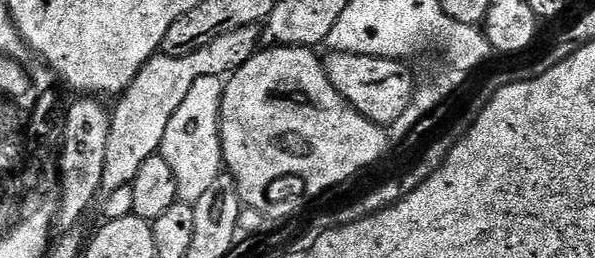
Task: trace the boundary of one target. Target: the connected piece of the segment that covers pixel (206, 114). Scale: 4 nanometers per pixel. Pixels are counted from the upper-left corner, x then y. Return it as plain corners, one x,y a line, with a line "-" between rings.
215,78
194,80
192,86
185,91
183,98
176,103
176,111
168,118
166,128
162,132
158,154
169,165
173,180
176,182
177,191
192,190
191,192
199,192
205,189
206,184
211,183
208,181
215,176
216,169
221,169
222,155
218,139
218,107
221,93
221,83

